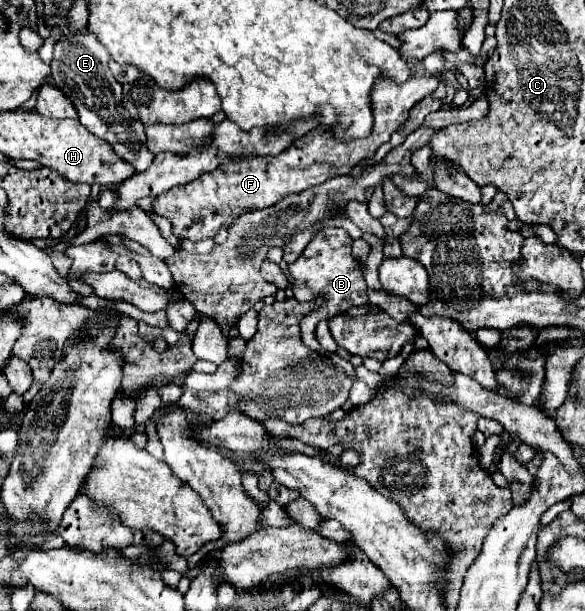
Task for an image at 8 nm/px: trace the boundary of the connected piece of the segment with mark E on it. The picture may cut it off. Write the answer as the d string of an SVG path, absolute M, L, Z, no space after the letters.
M85 28L85 34L73 34L73 38L63 36L55 44L51 60L51 78L53 84L73 102L79 122L89 128L97 138L107 140L117 154L137 166L137 172L143 172L151 166L153 154L147 150L145 128L141 122L133 122L127 110L121 106L121 84L113 78L109 70L111 54L101 46L95 34Z

